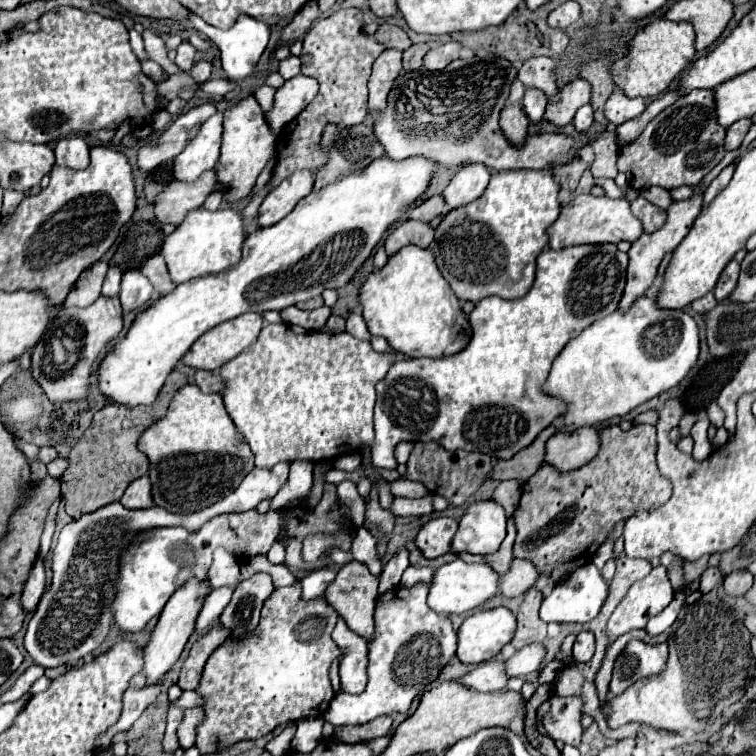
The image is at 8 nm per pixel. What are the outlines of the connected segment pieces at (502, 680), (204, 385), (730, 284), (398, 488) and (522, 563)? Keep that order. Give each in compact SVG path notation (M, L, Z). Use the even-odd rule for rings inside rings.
M491 658L489 662L483 662L473 672L459 678L459 682L473 688L473 690L477 690L477 692L503 690L507 686L507 682L509 682L509 678L505 676L505 660Z
M197 370L195 372L195 384L203 392L219 392L221 390L219 374L213 374L213 372L207 372L207 370Z
M731 260L731 262L727 264L727 268L723 270L723 274L721 274L717 286L715 286L715 298L717 298L717 302L729 300L731 292L733 292L735 286L737 286L737 278L739 278L739 262L737 262L737 260Z
M399 478L389 484L389 490L397 498L423 498L429 494L429 490L421 482L411 482L405 478Z
M513 560L511 570L501 576L501 594L507 598L523 596L537 582L537 568L527 560Z

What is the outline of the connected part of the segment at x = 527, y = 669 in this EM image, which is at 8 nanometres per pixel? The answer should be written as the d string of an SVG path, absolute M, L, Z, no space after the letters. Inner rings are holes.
M541 642L539 644L529 644L529 646L517 650L507 660L507 676L525 676L525 674L535 672L541 666L545 654L547 654L547 650Z

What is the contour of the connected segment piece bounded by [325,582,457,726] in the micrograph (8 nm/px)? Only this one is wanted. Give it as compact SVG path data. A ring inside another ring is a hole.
M417 582L411 588L397 586L377 598L375 604L375 638L369 644L369 668L367 688L361 694L337 694L331 700L325 720L333 726L367 724L381 716L395 712L407 714L415 696L419 696L457 650L457 632L449 616L441 616L427 606L429 584Z

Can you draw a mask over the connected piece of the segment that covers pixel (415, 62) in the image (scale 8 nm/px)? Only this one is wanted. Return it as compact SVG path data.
M413 44L403 52L403 70L419 70L423 56L429 52L429 44Z

